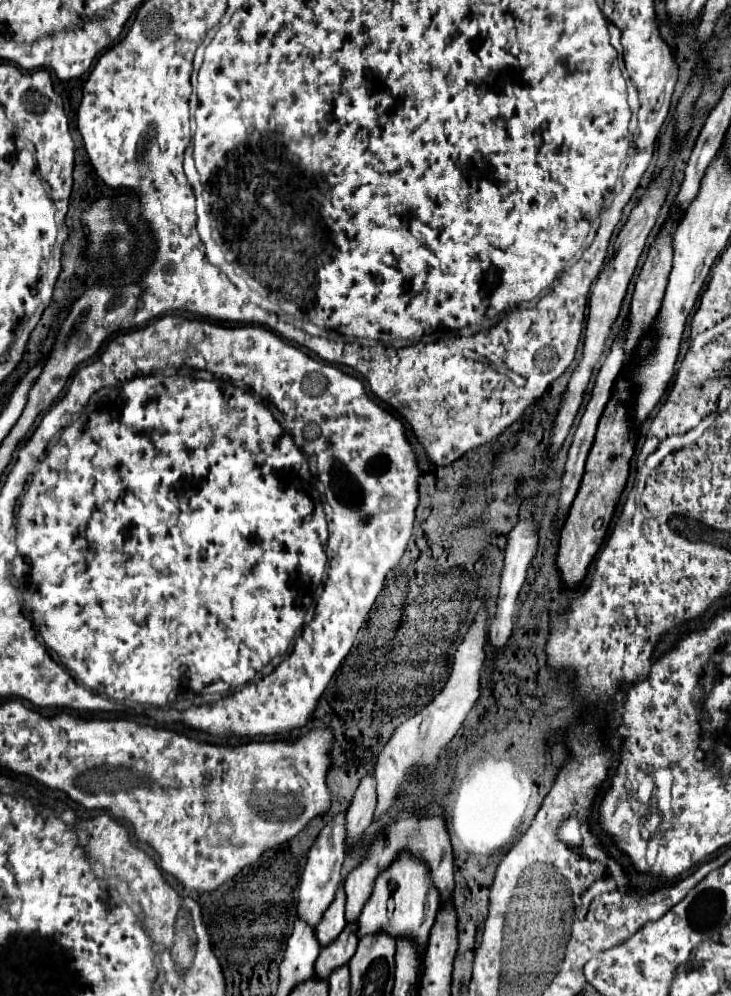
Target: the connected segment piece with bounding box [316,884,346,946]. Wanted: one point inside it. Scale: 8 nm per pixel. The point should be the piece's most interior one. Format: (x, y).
(330, 926)

